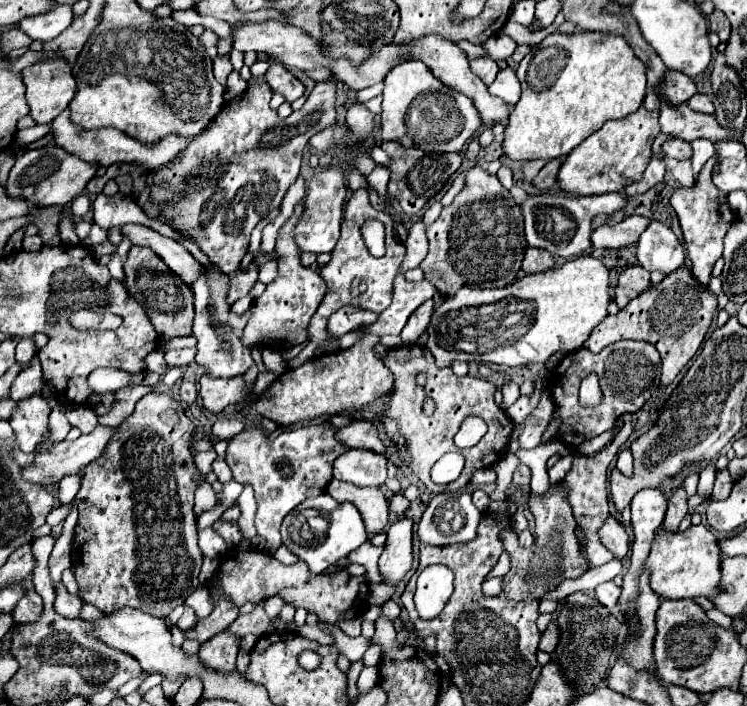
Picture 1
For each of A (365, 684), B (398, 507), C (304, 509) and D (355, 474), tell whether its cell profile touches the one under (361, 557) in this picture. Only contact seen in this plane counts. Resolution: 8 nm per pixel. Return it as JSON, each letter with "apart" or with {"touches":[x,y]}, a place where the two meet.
{"A":"apart","B":"apart","C":{"touches":[357,548]},"D":"apart"}

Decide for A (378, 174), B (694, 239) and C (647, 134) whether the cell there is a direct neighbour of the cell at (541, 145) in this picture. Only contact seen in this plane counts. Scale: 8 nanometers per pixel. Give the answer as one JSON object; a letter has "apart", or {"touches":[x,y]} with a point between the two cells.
{"A":"apart","B":"apart","C":{"touches":[600,128]}}

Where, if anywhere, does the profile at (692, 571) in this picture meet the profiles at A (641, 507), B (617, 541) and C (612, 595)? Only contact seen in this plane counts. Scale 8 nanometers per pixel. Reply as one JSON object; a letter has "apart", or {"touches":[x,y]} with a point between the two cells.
{"A":{"touches":[650,546]},"B":"apart","C":"apart"}

